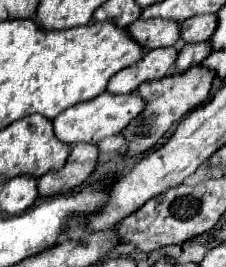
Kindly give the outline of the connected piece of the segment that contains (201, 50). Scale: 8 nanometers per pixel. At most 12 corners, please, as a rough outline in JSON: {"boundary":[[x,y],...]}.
{"boundary":[[184,43],[174,71],[184,73],[210,55],[210,43]]}

